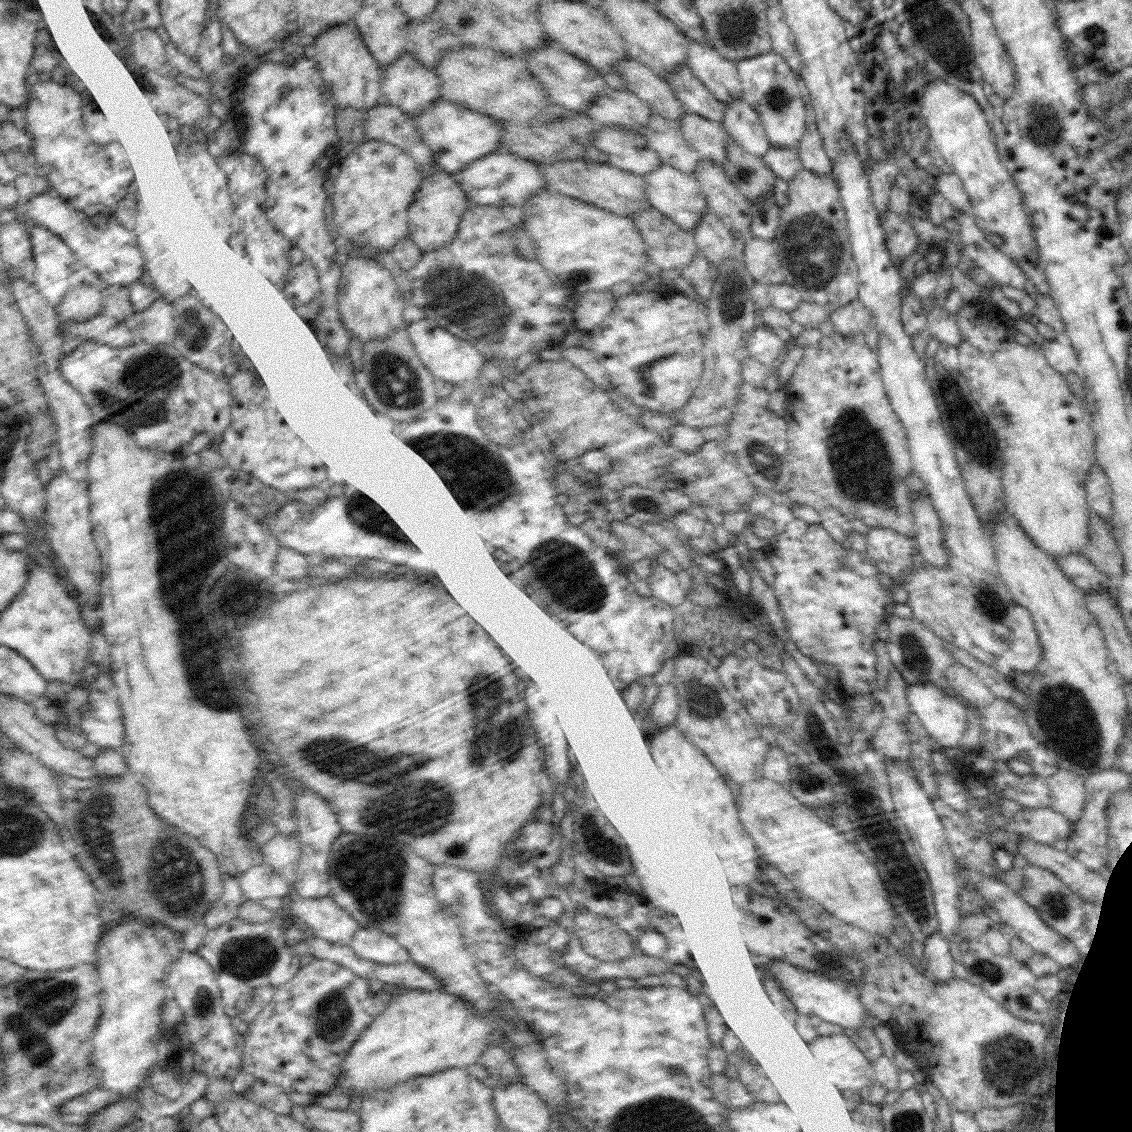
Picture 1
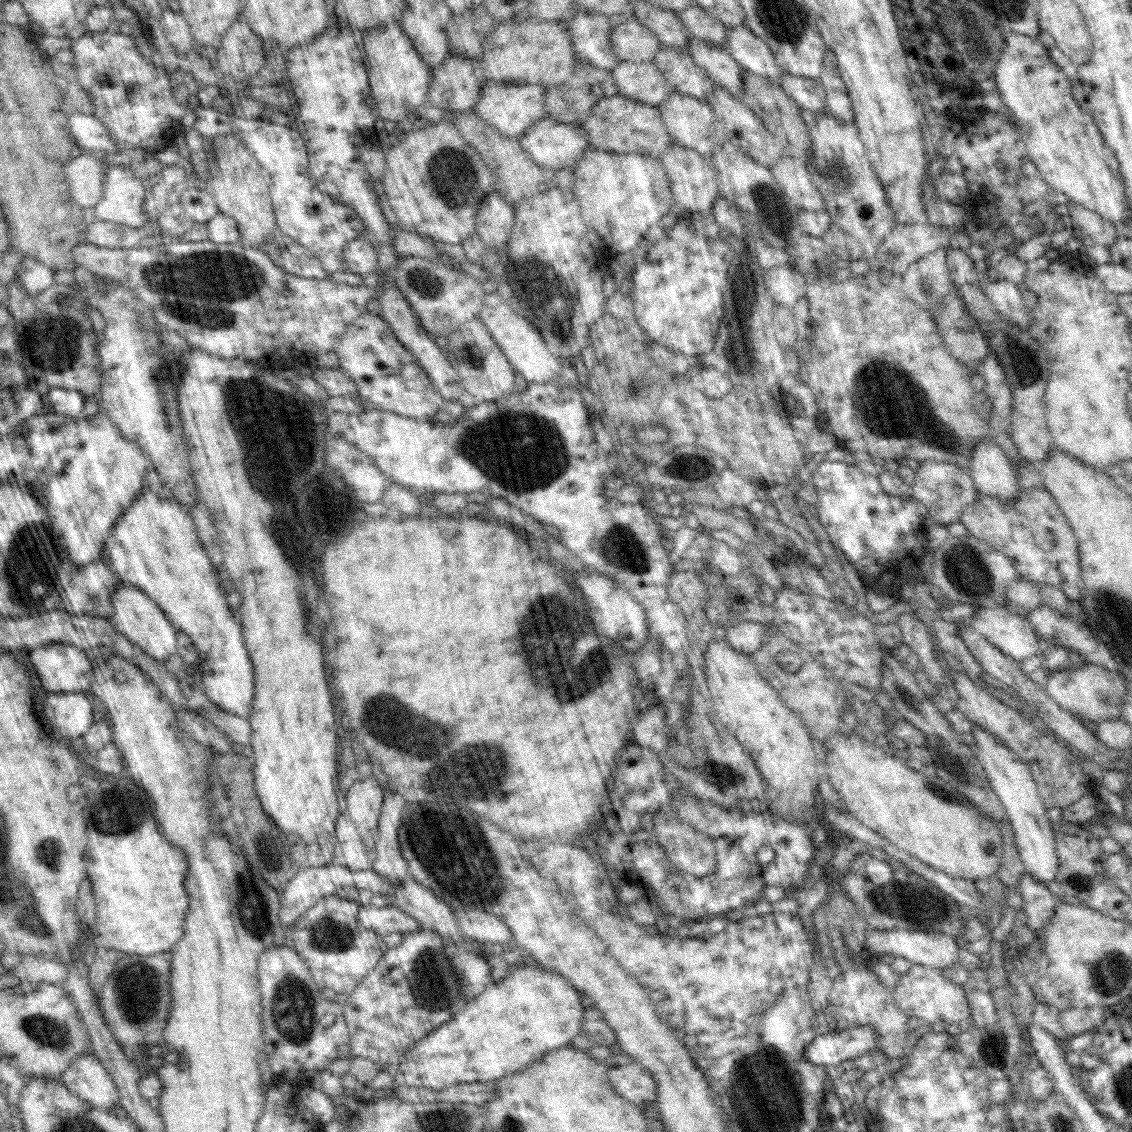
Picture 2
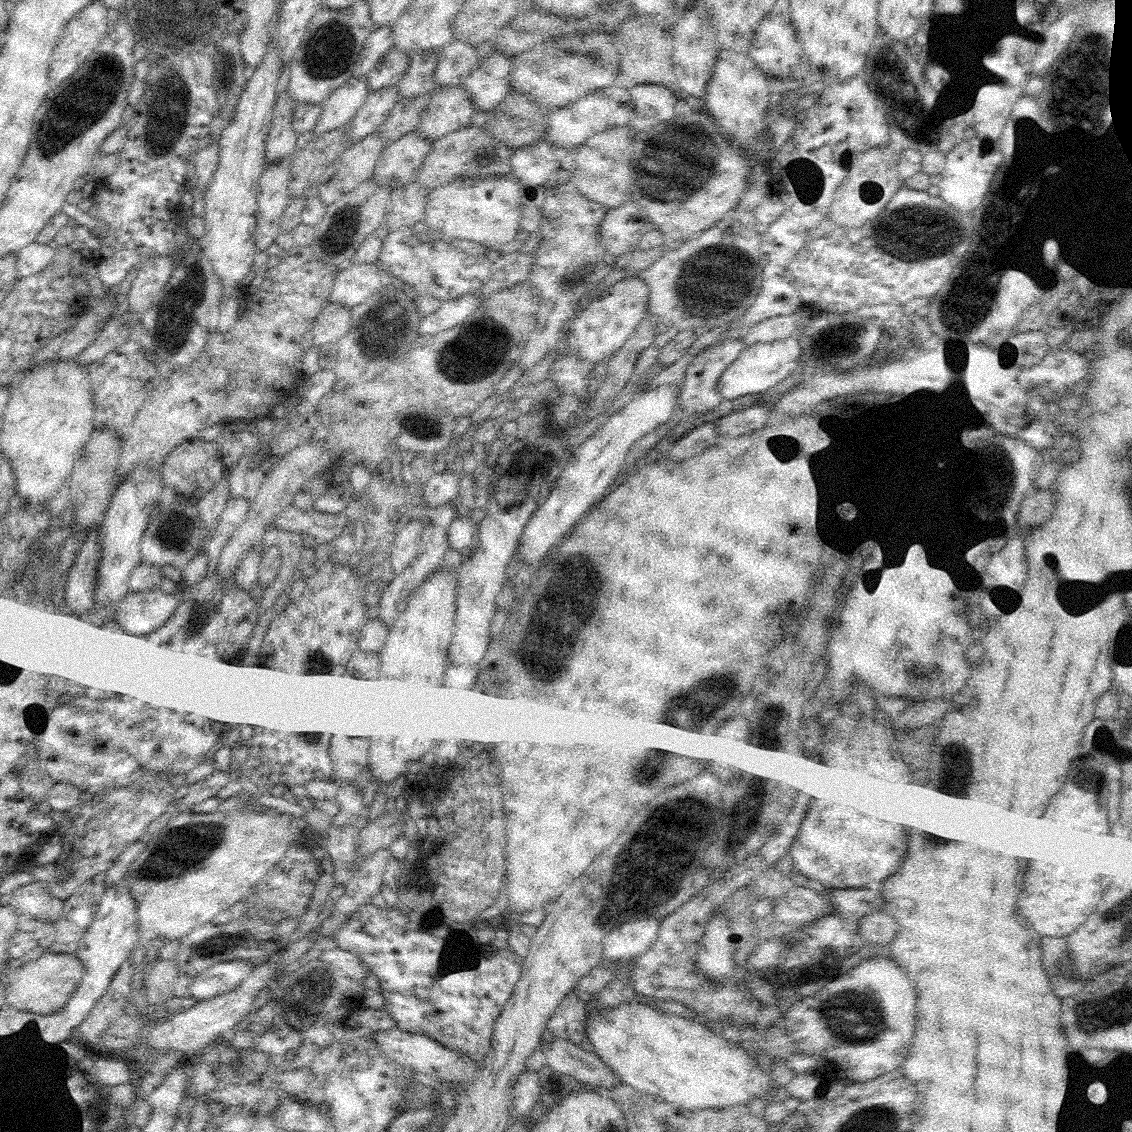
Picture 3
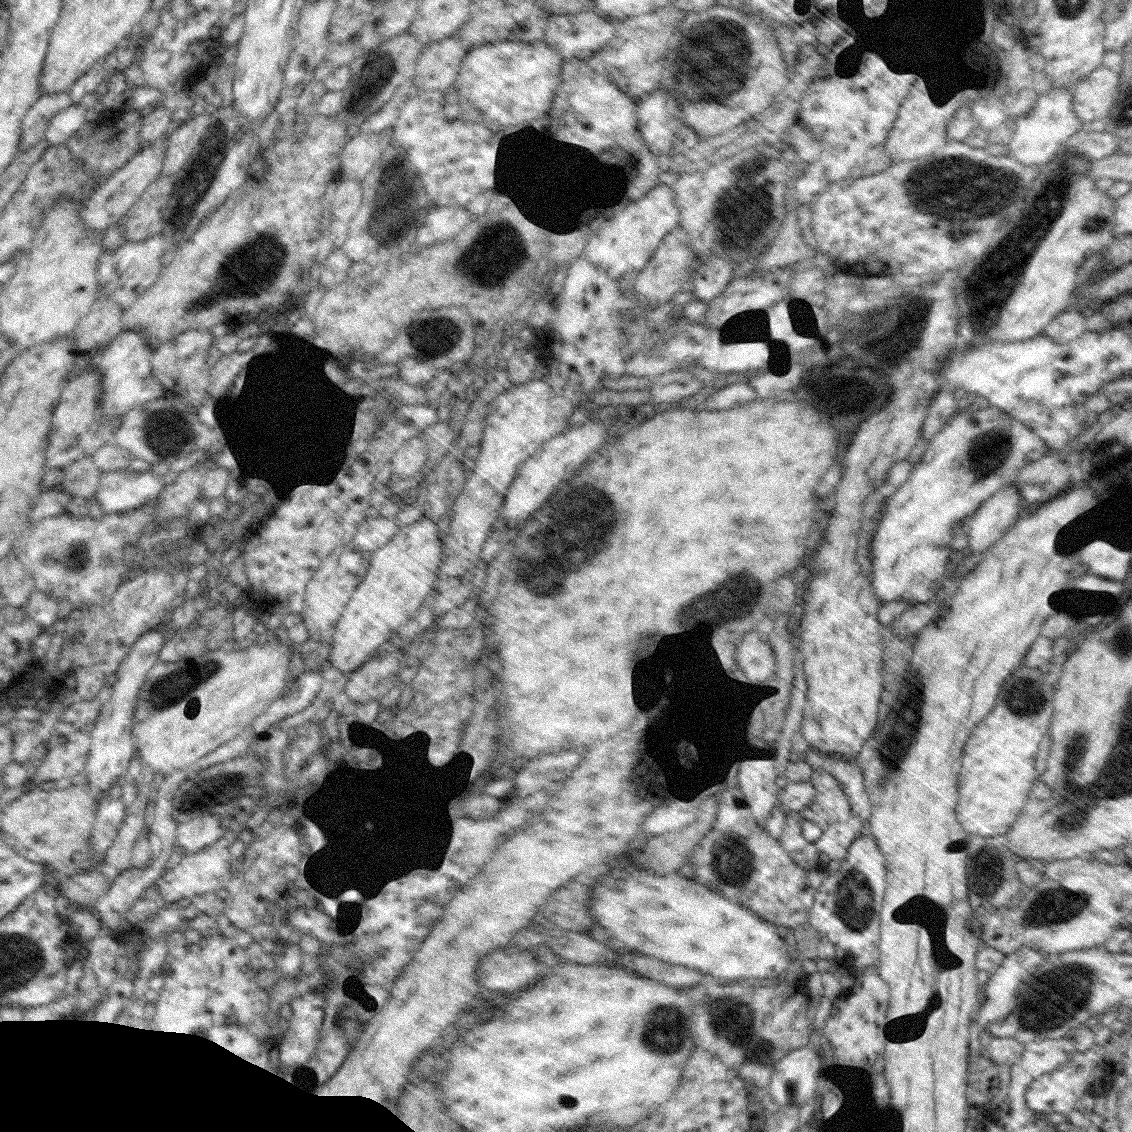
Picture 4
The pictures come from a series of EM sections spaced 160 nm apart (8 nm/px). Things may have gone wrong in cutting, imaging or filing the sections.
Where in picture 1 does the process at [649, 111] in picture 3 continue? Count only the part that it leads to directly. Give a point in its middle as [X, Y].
[404, 84]

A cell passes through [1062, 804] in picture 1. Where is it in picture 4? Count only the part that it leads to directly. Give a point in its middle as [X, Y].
[14, 585]

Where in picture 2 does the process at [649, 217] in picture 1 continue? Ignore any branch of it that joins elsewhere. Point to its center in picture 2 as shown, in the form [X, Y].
[691, 179]

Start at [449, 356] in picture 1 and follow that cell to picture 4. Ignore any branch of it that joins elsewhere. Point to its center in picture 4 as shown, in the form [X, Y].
[624, 244]

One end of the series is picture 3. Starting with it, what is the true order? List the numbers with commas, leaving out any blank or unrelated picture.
3, 4, 2, 1

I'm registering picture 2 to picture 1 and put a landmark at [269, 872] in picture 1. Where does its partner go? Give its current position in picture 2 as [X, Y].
[351, 841]

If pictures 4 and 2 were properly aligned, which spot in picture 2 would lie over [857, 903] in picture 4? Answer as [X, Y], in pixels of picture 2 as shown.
[293, 1027]

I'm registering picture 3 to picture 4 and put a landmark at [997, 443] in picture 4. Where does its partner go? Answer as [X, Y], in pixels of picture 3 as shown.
[998, 461]

